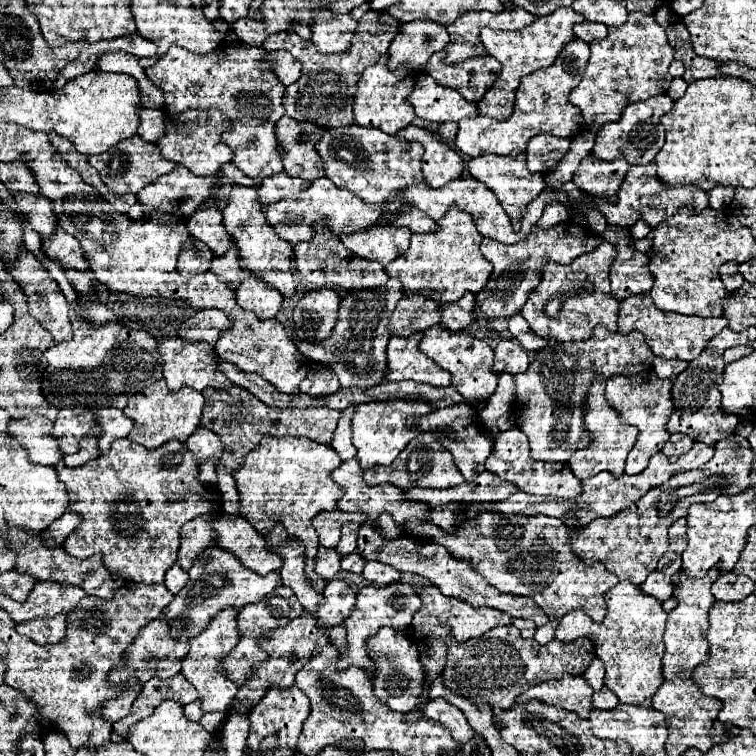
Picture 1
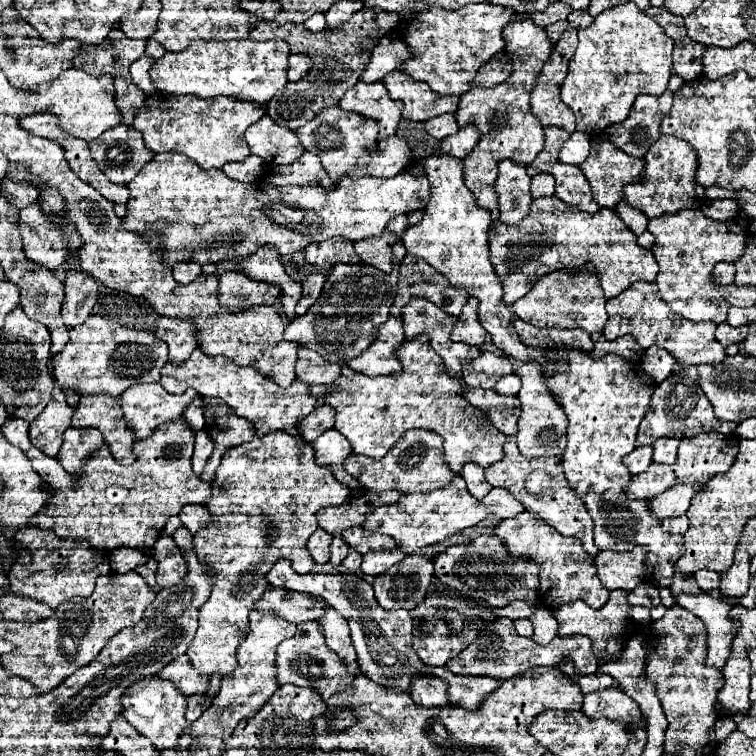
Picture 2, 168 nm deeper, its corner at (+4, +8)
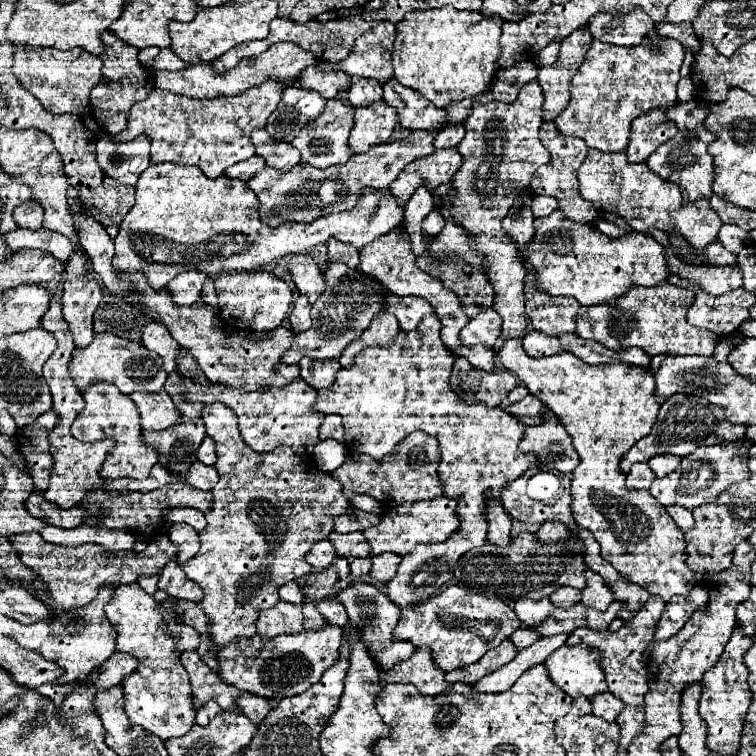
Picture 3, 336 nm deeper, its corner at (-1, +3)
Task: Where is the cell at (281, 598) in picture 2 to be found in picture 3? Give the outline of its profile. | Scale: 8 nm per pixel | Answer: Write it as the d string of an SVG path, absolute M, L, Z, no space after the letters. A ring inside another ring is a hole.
M321 600L321 602L315 602L315 608L325 618L325 622L337 624L337 626L345 626L347 624L345 608L339 602L335 602L335 600Z

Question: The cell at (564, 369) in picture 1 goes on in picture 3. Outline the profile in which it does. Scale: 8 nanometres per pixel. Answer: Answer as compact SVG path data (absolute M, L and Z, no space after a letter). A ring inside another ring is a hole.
M545 406L541 424L525 428L519 450L535 454L539 462L549 466L549 470L557 470L563 474L571 474L579 462L563 422L557 420L549 406Z

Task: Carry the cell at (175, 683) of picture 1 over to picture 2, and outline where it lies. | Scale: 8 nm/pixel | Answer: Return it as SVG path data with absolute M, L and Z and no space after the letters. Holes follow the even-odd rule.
M188 655L176 657L160 671L160 677L170 679L186 697L194 693L208 693L210 689L210 677L196 673L196 669L192 669L192 663L188 661Z

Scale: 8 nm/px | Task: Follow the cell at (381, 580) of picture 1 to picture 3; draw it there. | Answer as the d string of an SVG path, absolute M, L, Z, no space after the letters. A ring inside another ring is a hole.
M375 554L371 556L371 576L379 582L389 582L389 578L393 578L393 574L397 572L397 566L401 562L401 556L399 554Z

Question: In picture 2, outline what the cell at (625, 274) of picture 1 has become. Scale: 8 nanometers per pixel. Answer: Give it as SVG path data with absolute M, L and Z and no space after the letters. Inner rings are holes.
M544 197L544 199L534 199L530 205L530 215L520 223L520 225L504 225L498 223L496 229L490 229L490 261L496 269L496 275L500 283L504 285L504 303L512 305L520 297L524 297L532 285L542 277L552 271L566 271L566 273L578 273L586 271L586 265L592 265L592 271L600 277L600 285L606 293L606 297L616 297L624 289L628 289L636 281L654 281L658 273L656 259L652 257L650 249L644 249L636 243L636 235L624 225L620 217L616 217L614 209L600 209L598 213L590 215L574 205L564 205L558 197Z

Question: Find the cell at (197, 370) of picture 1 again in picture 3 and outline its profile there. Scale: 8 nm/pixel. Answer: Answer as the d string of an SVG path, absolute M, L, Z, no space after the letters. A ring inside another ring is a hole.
M183 376L183 400L185 402L223 402L233 408L233 412L239 418L239 430L243 432L243 440L247 446L251 446L255 452L269 452L277 446L293 446L295 454L301 454L303 458L309 458L313 454L315 444L319 442L317 430L325 418L325 414L315 412L313 406L317 402L317 390L313 390L303 378L293 380L287 386L263 386L257 392L243 390L241 386L225 386L225 384L213 384L207 386L197 382L191 376Z

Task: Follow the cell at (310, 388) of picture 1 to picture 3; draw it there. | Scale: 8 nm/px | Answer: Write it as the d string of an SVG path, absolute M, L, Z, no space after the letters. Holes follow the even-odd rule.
M307 356L301 358L299 366L301 366L301 378L317 390L331 386L335 374L341 370L341 364L337 360L313 360Z

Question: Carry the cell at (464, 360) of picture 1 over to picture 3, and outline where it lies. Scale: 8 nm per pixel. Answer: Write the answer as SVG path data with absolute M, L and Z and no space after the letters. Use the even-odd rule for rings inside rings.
M389 296L389 312L395 314L395 318L399 320L399 326L403 332L411 332L417 328L417 324L423 320L423 316L427 314L435 314L433 306L417 296ZM403 300L403 302L397 302Z

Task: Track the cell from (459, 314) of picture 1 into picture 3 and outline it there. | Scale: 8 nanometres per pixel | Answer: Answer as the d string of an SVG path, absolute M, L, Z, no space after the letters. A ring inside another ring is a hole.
M491 306L467 322L467 326L461 330L461 342L465 346L473 344L493 346L499 334L501 334L501 316Z

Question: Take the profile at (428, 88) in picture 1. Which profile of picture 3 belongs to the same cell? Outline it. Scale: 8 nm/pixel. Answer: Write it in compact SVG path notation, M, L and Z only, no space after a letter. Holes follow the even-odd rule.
M395 78L385 82L383 100L399 114L399 124L409 130L437 130L447 122L447 112L433 106L413 88L399 84Z

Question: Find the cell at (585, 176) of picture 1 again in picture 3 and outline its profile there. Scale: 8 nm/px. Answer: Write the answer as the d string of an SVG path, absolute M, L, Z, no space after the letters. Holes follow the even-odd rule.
M589 150L587 158L579 166L577 172L579 190L585 200L591 200L599 214L615 212L625 216L633 230L647 234L649 228L669 230L669 226L677 226L681 234L685 234L685 240L691 246L707 246L717 238L721 220L717 218L717 212L711 210L707 200L689 202L687 206L681 204L681 190L677 184L661 180L657 174L653 174L645 162L631 164L627 160L627 152L601 152L601 150Z

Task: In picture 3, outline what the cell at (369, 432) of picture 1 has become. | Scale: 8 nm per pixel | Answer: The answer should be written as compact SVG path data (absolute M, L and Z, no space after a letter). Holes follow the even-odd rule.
M425 316L417 330L403 332L395 338L395 342L389 348L365 348L351 368L341 368L337 372L335 382L329 388L323 388L319 392L315 410L323 414L341 414L345 424L345 444L349 450L357 450L363 454L373 456L375 460L383 458L393 450L397 442L401 442L407 434L415 430L423 430L439 440L441 446L441 464L439 464L439 476L445 482L445 496L461 496L457 512L461 516L461 530L453 534L453 538L447 538L441 544L433 546L417 546L413 554L405 554L397 574L387 582L387 598L399 606L399 608L413 608L417 602L425 602L425 598L431 598L433 594L439 594L443 586L453 578L453 568L461 554L465 554L471 548L485 544L485 520L483 520L483 494L489 490L493 498L499 500L501 486L515 480L517 476L525 474L529 468L535 468L539 462L533 458L533 454L519 452L517 444L523 434L523 424L515 420L509 412L501 408L491 408L483 402L467 404L457 392L451 390L449 378L451 378L451 366L455 356L449 354L439 338L441 322L437 316Z

